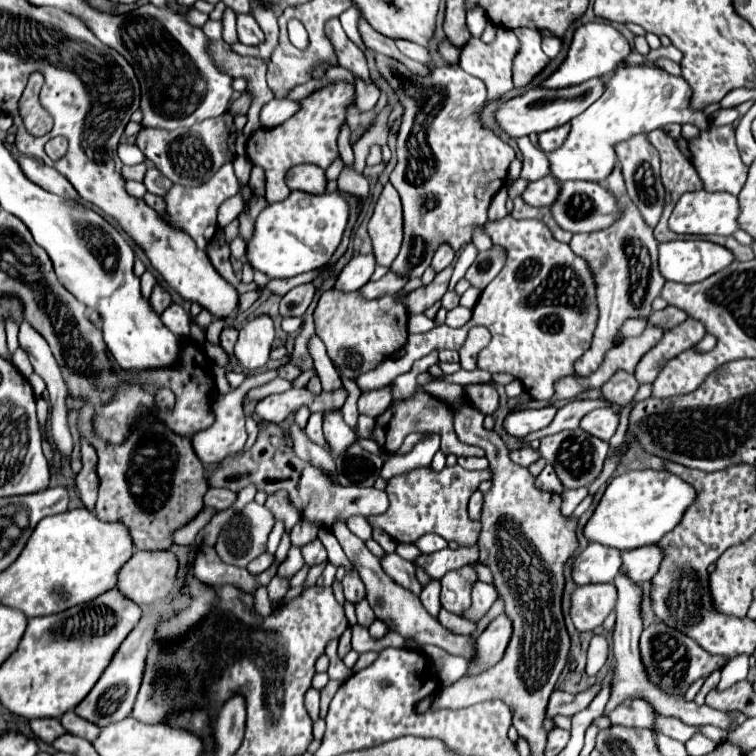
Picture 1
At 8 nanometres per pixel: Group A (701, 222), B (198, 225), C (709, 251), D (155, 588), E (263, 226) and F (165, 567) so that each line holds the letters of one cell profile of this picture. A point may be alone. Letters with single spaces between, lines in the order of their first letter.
A
B
C
D F
E

